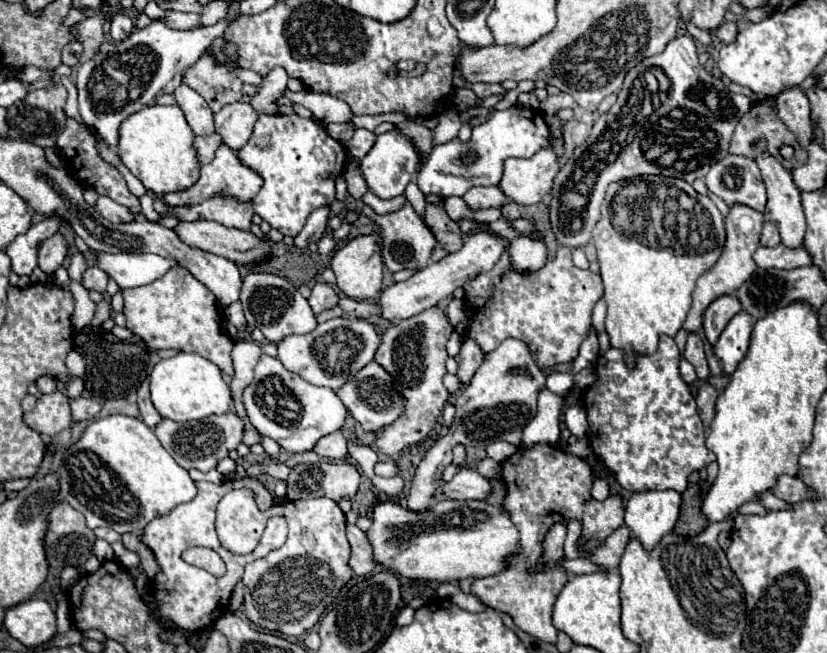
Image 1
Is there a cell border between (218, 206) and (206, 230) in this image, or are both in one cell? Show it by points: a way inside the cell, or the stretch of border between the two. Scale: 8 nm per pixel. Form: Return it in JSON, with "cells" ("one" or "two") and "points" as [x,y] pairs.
{"cells":"two","points":[[180,220],[188,222],[198,220],[209,220],[216,221],[217,223],[225,225],[225,227],[228,228],[242,229],[245,231],[250,230]]}

